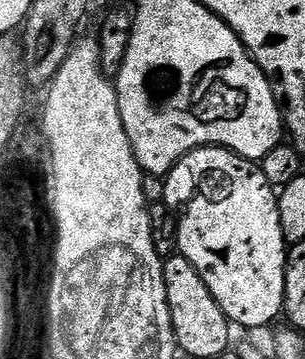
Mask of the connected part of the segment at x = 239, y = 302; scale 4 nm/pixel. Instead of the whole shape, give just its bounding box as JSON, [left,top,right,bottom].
[164,146,287,328]

